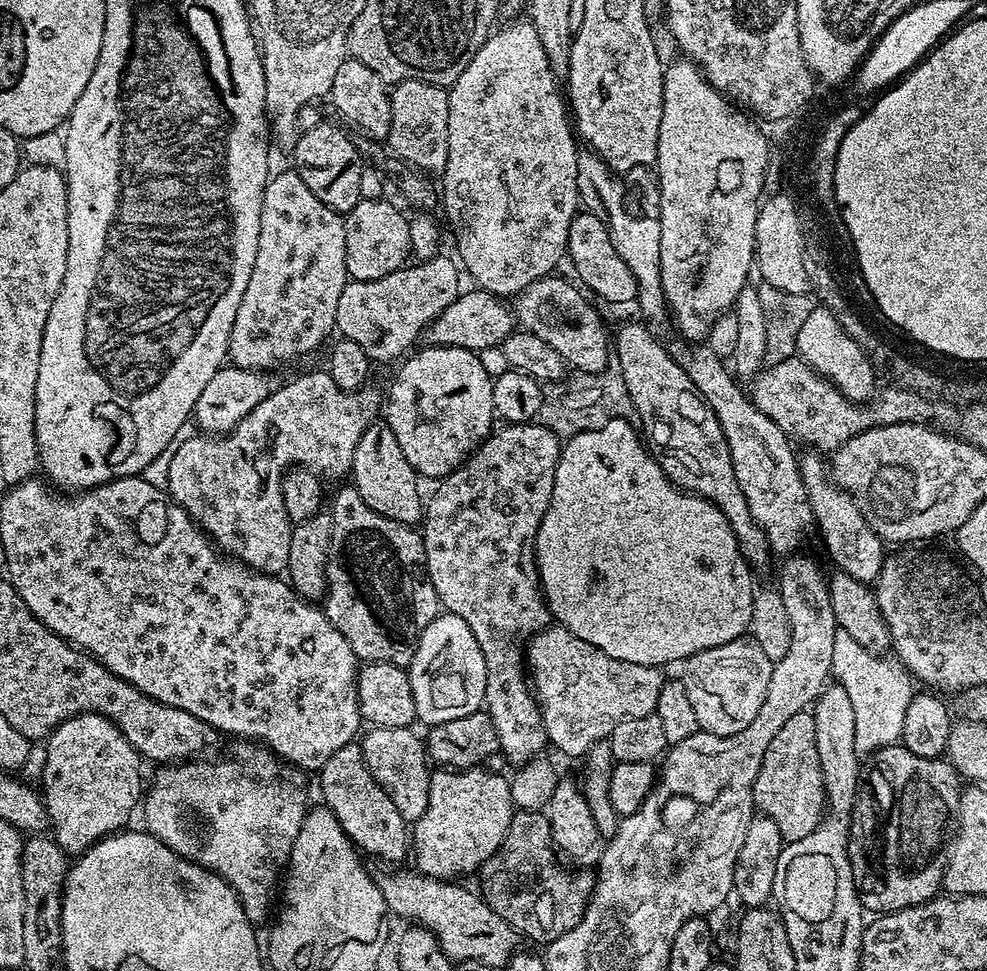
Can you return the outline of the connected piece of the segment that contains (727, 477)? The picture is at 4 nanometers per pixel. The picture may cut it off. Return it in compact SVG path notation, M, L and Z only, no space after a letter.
M624 324L614 332L614 360L625 380L635 419L669 480L677 488L718 506L730 522L745 560L753 569L766 567L774 551L750 512L750 502L746 502L738 478L734 478L726 434L722 434L714 410L700 397L686 370L668 353L665 341L660 341L644 324Z

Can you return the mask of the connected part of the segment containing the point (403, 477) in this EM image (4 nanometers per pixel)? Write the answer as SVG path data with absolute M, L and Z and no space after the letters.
M374 422L366 434L362 434L358 450L354 450L350 480L370 510L409 526L421 523L425 505L422 496L420 500L420 488L416 485L418 473L412 469L410 462L406 462L406 454L402 454L402 446L398 446L398 438L394 438L394 430L390 430L387 423Z

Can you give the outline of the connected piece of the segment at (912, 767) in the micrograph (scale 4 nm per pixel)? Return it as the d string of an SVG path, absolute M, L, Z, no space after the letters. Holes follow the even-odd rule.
M900 742L879 749L875 756L876 769L866 776L872 792L861 791L852 812L848 857L860 903L869 913L887 914L941 895L948 861L944 851L956 831L962 777L947 759L919 757ZM888 788L892 791L889 812Z

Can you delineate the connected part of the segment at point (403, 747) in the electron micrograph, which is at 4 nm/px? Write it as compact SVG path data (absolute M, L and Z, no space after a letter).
M377 728L367 729L359 741L366 766L370 774L390 794L390 802L394 802L398 814L409 822L414 822L426 814L426 802L430 802L430 760L426 755L426 744L423 739L415 736L412 728Z

